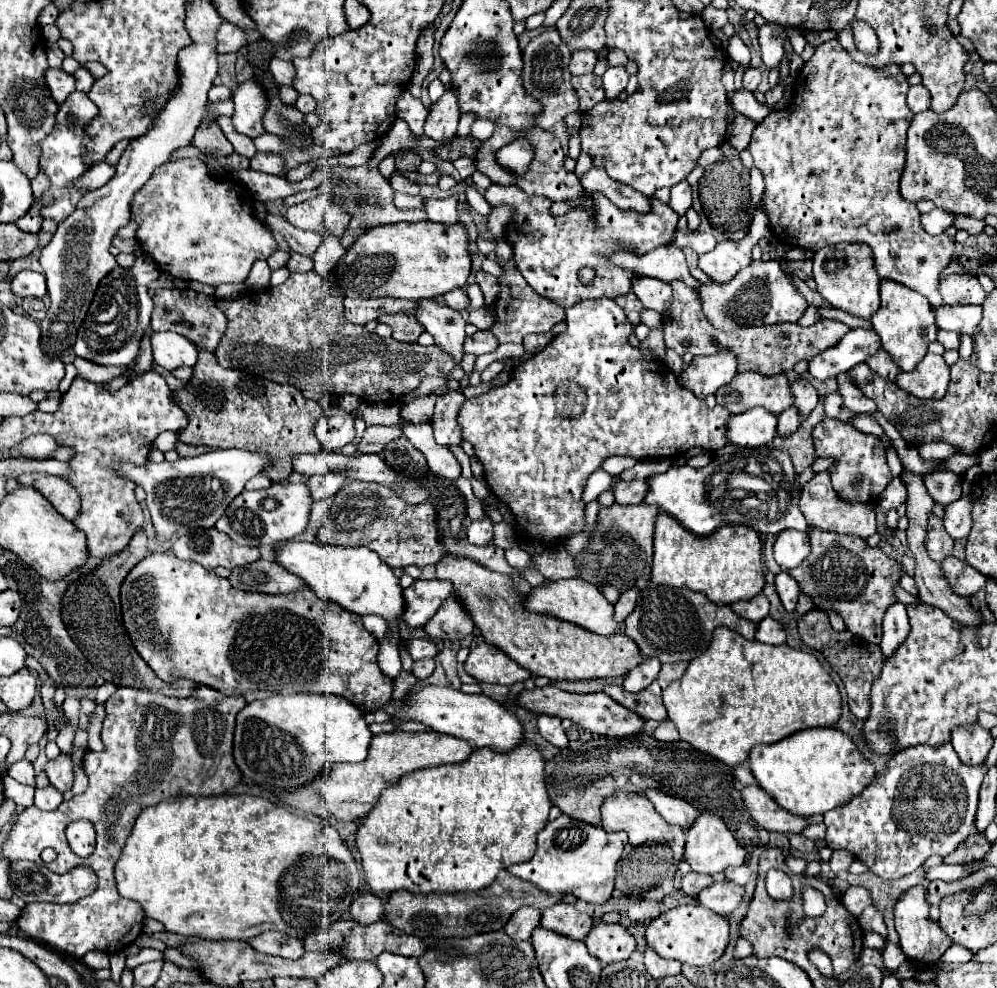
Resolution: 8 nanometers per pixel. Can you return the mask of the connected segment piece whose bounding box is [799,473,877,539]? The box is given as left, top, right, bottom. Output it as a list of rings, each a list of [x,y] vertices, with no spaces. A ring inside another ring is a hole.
[[[817,473],[809,483],[803,485],[799,509],[805,515],[809,525],[819,527],[823,531],[833,531],[833,533],[841,533],[841,535],[855,535],[861,539],[865,539],[877,531],[875,505],[873,503],[857,503],[855,507],[847,507],[847,503],[843,503],[839,499],[839,495],[835,495],[835,489],[831,487],[827,473]]]

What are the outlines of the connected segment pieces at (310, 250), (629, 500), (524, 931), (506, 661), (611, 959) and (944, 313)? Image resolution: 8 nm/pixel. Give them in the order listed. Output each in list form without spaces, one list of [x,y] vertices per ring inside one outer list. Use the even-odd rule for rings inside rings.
[[[269,215],[269,217],[265,219],[265,225],[267,225],[271,231],[281,233],[281,235],[287,239],[287,243],[289,243],[289,247],[291,247],[293,253],[301,253],[301,255],[313,257],[313,255],[317,253],[319,245],[323,243],[323,235],[321,235],[321,233],[297,229],[297,227],[293,227],[291,223],[287,223],[285,219],[281,219],[281,217],[277,217],[277,215]]]
[[[647,479],[637,481],[619,481],[613,489],[615,501],[619,505],[639,505],[643,501],[643,495],[647,493]]]
[[[521,907],[511,915],[511,919],[505,925],[505,933],[515,941],[529,941],[533,929],[539,925],[541,911],[535,907]]]
[[[481,635],[471,641],[471,653],[465,661],[465,671],[473,675],[479,683],[499,683],[499,685],[515,685],[531,677],[527,669],[517,665],[511,657],[507,657],[499,647],[485,643]]]
[[[597,921],[595,927],[589,931],[585,945],[593,957],[601,963],[615,963],[625,961],[635,951],[635,939],[623,925],[607,925]]]
[[[941,305],[933,309],[935,325],[945,331],[955,331],[959,335],[973,335],[981,321],[981,307],[979,305]]]

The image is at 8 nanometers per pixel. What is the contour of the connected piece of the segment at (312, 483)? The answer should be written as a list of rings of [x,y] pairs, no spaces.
[[[335,473],[315,475],[315,477],[311,477],[311,479],[305,481],[305,485],[309,487],[309,491],[311,491],[311,495],[313,495],[315,501],[321,501],[321,499],[333,495],[335,491],[339,491],[341,483],[345,483],[343,477],[341,475],[335,475]]]

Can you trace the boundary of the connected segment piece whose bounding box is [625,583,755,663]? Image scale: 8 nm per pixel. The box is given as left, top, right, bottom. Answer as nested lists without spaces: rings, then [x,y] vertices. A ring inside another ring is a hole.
[[[653,585],[641,591],[635,611],[625,619],[625,633],[635,639],[643,657],[657,657],[661,663],[691,661],[699,657],[711,643],[711,633],[717,627],[729,627],[745,639],[755,637],[755,623],[739,619],[727,605],[711,603],[703,593],[689,589],[675,589],[667,585]]]

